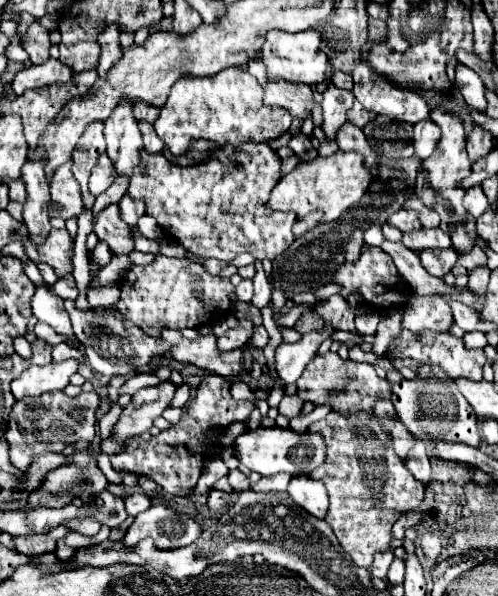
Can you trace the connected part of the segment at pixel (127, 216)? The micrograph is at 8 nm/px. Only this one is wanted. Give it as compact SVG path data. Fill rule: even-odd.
M126 194L120 202L120 212L122 212L122 220L128 224L128 226L136 226L138 218L144 214L144 202L132 198L130 194Z

